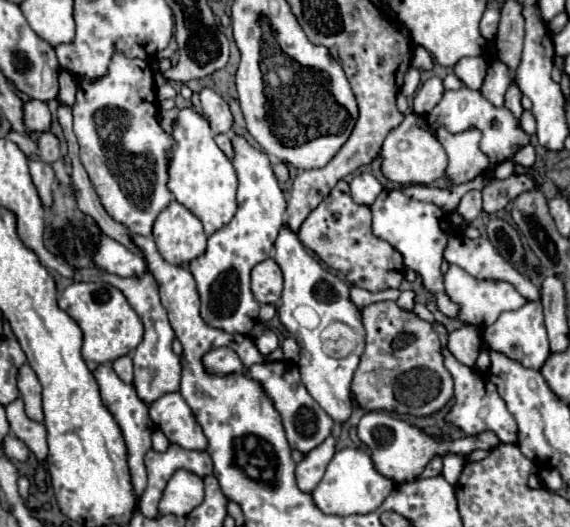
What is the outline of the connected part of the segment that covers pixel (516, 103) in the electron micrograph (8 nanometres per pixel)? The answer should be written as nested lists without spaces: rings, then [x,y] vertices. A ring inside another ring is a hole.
[[[515,79],[511,81],[507,93],[505,93],[505,107],[515,115],[515,119],[519,121],[521,119],[521,113],[523,113],[523,107],[521,107],[521,89],[517,87]]]

